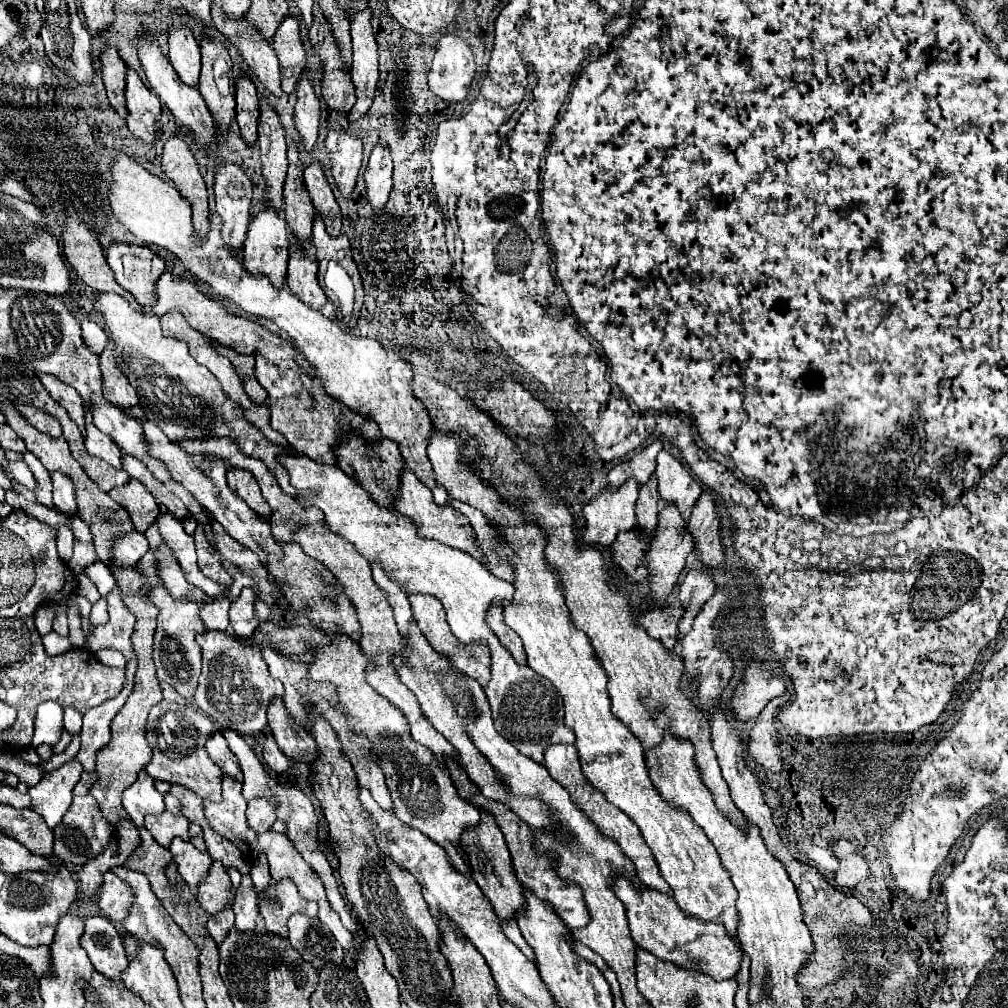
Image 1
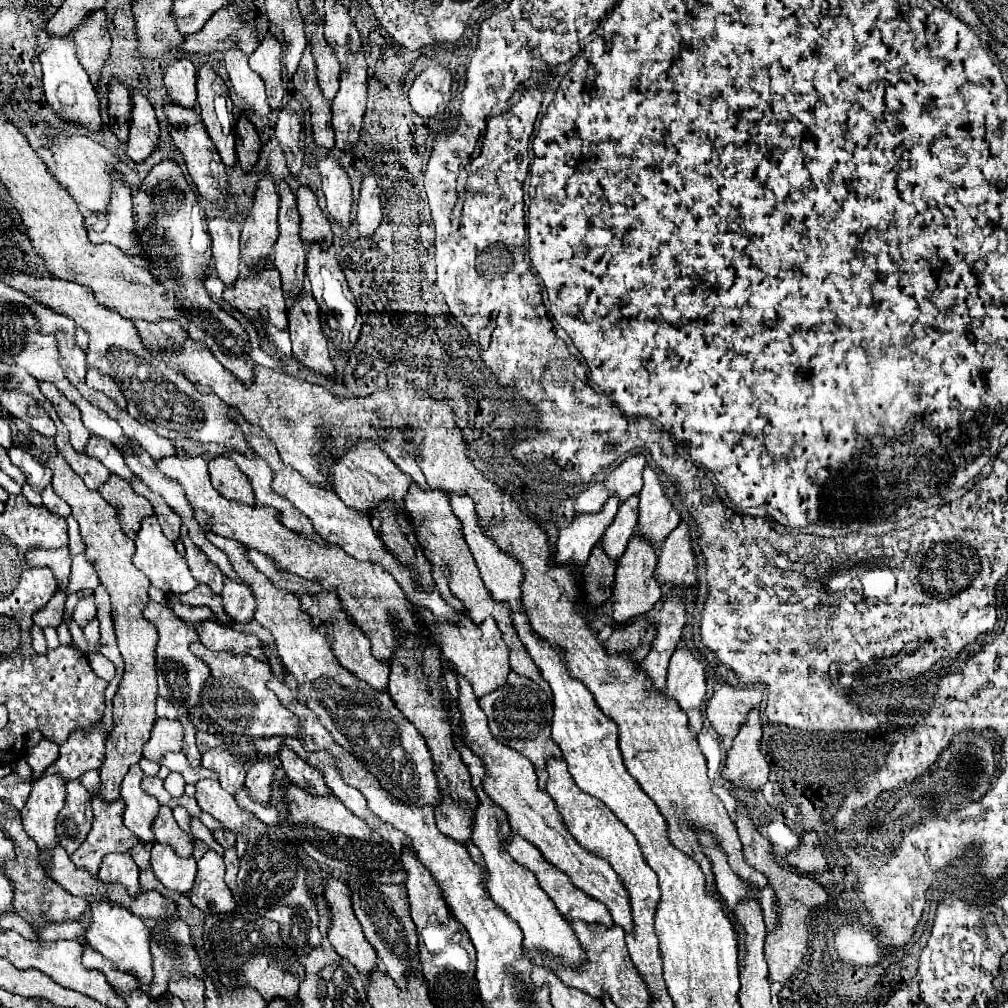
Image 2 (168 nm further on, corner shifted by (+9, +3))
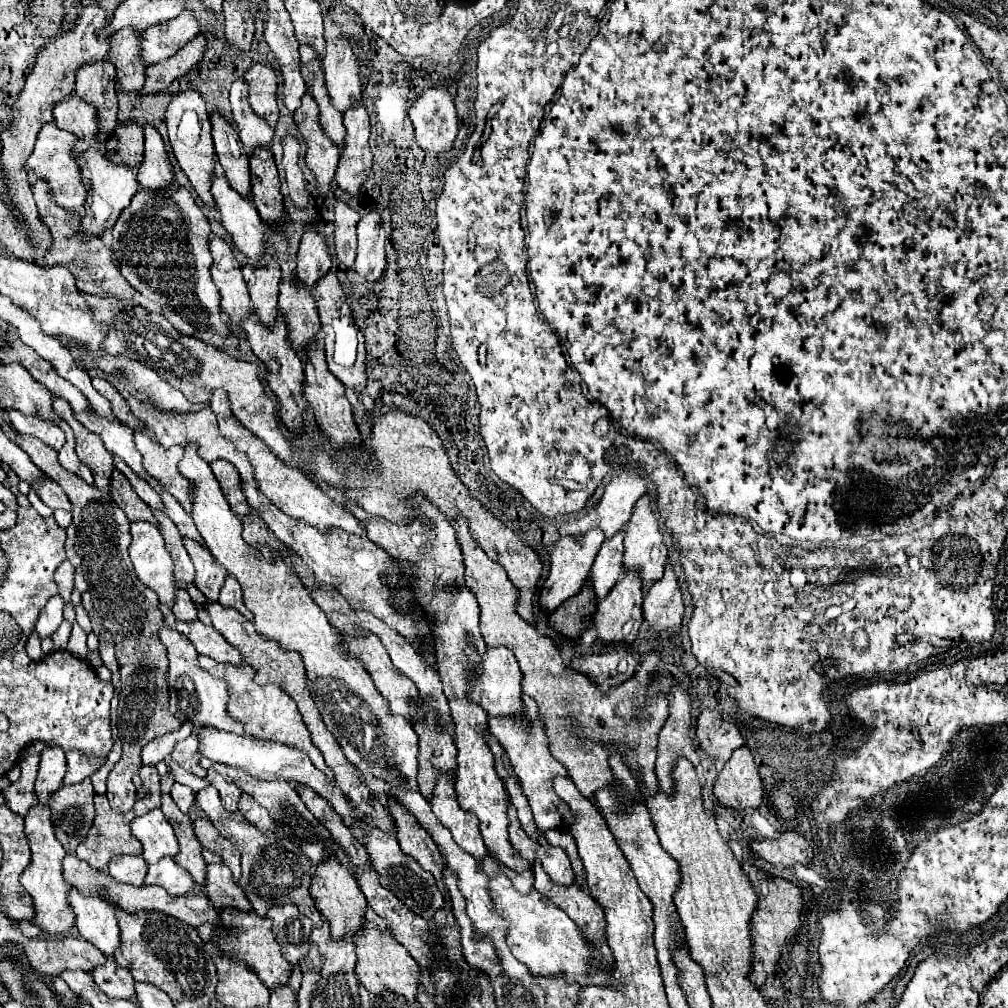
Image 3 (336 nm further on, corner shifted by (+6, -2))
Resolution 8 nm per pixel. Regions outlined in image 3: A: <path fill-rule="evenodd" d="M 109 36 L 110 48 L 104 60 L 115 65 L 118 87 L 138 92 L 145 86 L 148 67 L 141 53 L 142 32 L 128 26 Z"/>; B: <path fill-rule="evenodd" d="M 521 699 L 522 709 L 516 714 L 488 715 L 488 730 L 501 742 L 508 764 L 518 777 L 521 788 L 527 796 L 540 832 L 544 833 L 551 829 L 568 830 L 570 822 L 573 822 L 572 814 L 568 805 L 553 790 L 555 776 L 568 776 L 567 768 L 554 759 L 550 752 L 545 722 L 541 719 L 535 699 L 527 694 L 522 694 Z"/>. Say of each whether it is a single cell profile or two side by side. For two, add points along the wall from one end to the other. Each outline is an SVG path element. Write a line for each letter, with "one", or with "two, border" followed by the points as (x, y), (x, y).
A: one
B: one

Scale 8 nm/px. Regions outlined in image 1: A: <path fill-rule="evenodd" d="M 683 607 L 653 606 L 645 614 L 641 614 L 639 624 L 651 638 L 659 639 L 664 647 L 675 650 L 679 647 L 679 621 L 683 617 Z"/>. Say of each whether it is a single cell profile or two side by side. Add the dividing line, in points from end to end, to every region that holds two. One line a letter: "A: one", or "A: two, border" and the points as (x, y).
A: one

